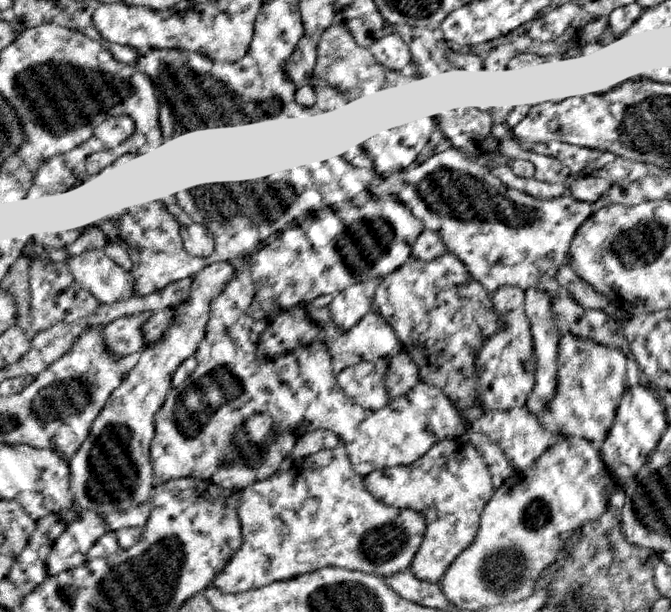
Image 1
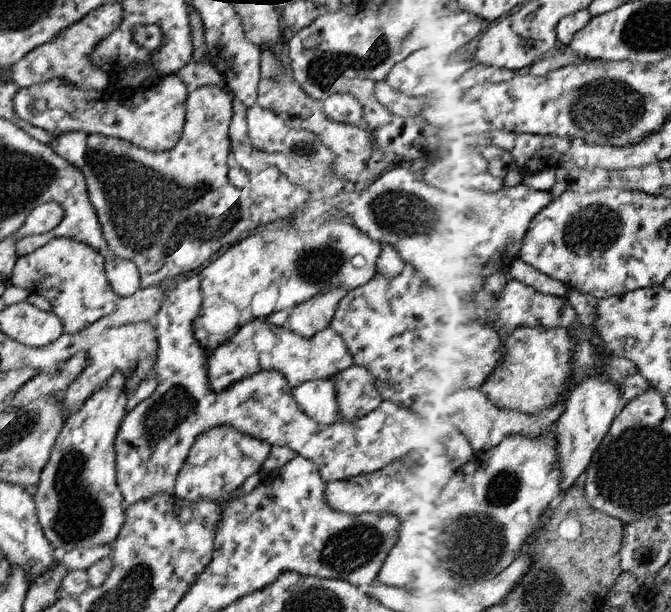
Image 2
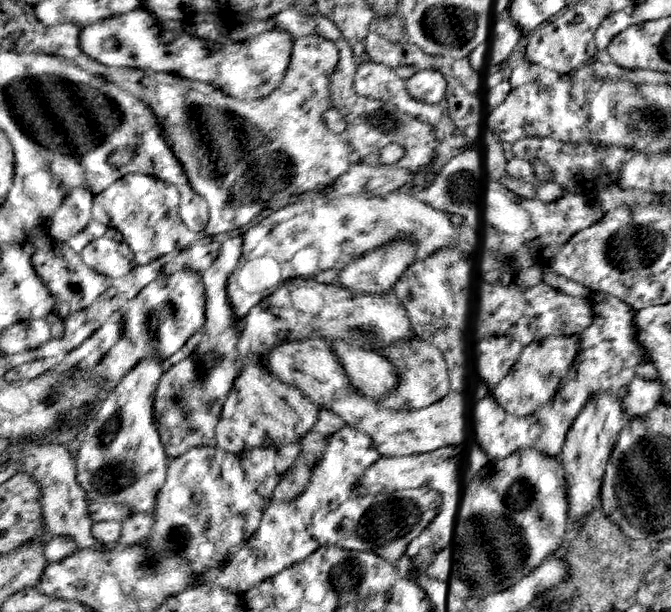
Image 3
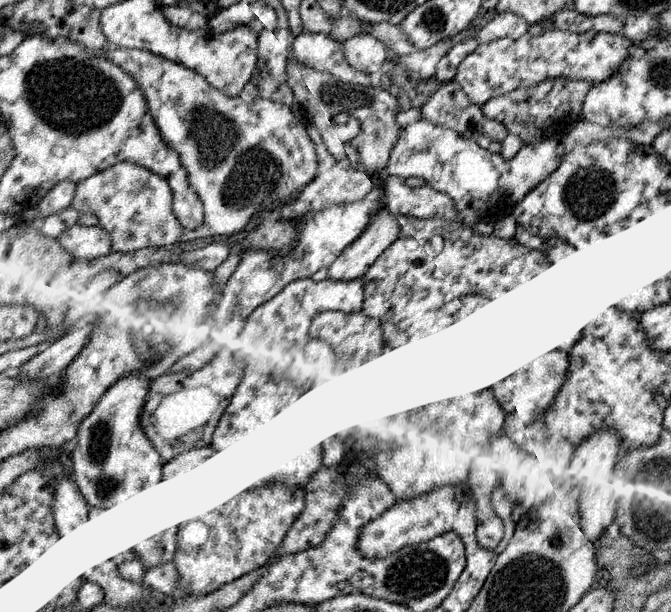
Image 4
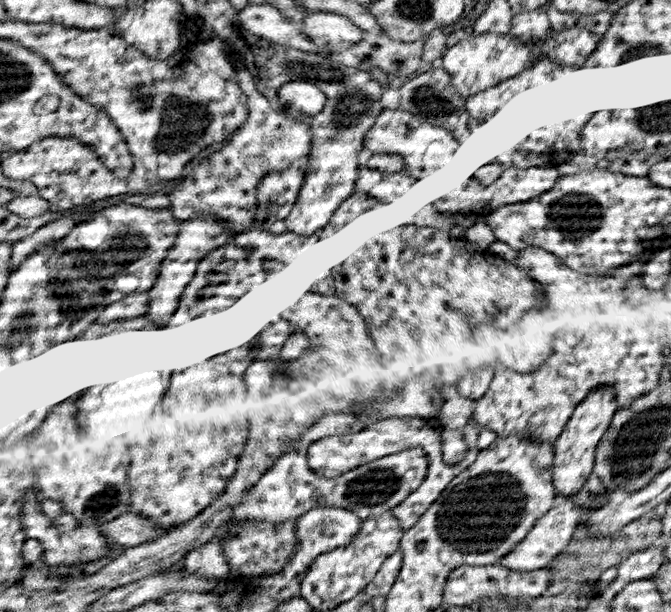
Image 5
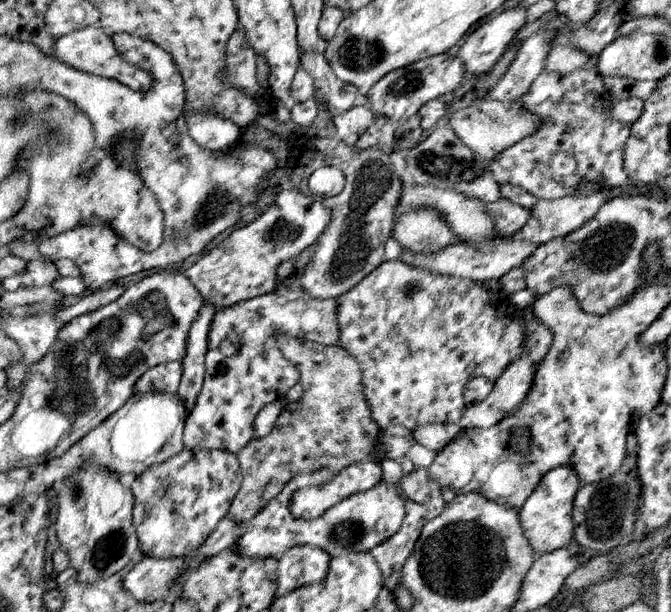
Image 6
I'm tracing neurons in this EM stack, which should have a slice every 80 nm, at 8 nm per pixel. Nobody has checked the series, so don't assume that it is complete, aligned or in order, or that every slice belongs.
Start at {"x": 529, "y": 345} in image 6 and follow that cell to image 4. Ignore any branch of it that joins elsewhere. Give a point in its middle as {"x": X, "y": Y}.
{"x": 530, "y": 389}

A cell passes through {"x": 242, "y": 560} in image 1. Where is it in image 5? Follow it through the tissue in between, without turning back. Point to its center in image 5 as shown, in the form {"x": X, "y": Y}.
{"x": 378, "y": 488}

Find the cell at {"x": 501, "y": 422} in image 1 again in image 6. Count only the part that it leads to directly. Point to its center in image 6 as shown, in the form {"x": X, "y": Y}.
{"x": 592, "y": 380}

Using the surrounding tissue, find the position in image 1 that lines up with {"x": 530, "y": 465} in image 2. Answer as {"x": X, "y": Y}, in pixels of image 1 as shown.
{"x": 568, "y": 492}

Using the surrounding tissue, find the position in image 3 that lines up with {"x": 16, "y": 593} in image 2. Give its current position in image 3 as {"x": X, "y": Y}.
{"x": 39, "y": 533}

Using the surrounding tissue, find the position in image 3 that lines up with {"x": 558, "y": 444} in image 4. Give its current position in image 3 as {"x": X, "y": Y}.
{"x": 554, "y": 428}

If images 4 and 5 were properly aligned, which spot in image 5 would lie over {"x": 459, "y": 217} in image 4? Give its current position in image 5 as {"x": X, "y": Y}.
{"x": 428, "y": 223}

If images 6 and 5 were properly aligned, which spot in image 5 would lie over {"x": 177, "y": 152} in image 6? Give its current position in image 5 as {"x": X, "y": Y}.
{"x": 132, "y": 75}

